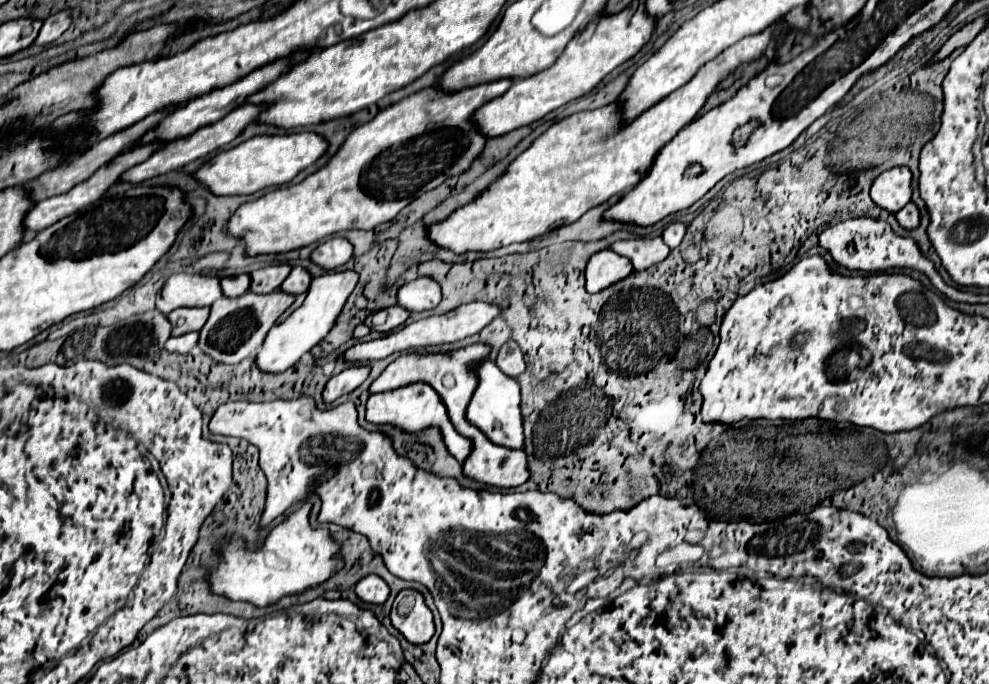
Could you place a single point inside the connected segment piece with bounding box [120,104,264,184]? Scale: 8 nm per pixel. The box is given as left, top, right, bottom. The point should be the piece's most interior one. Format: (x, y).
(174, 155)

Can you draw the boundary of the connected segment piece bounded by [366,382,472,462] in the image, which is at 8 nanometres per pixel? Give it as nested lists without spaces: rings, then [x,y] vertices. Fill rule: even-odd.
[[[414,382],[408,384],[404,388],[396,388],[390,392],[380,392],[380,394],[372,394],[366,402],[366,420],[372,424],[394,424],[406,432],[418,432],[424,430],[428,426],[438,426],[442,430],[444,442],[448,452],[458,460],[464,462],[472,450],[472,442],[468,438],[464,438],[462,434],[456,432],[456,428],[452,426],[452,422],[448,420],[448,412],[444,402],[438,398],[438,394],[424,382]]]

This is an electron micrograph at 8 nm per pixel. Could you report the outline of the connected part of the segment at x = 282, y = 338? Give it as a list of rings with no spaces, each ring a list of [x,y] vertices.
[[[330,272],[330,274],[322,274],[322,276],[314,278],[302,306],[296,308],[284,322],[276,324],[266,334],[264,344],[258,350],[256,360],[254,360],[256,368],[270,372],[270,374],[280,374],[280,372],[292,368],[306,352],[310,352],[332,330],[332,326],[336,324],[336,318],[342,312],[344,302],[348,300],[356,282],[358,282],[356,272]]]

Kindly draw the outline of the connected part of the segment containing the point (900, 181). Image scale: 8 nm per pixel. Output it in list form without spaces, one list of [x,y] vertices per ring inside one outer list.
[[[906,166],[890,168],[882,172],[870,190],[872,200],[880,206],[886,208],[888,212],[898,212],[902,210],[910,198],[912,198],[912,172]]]

